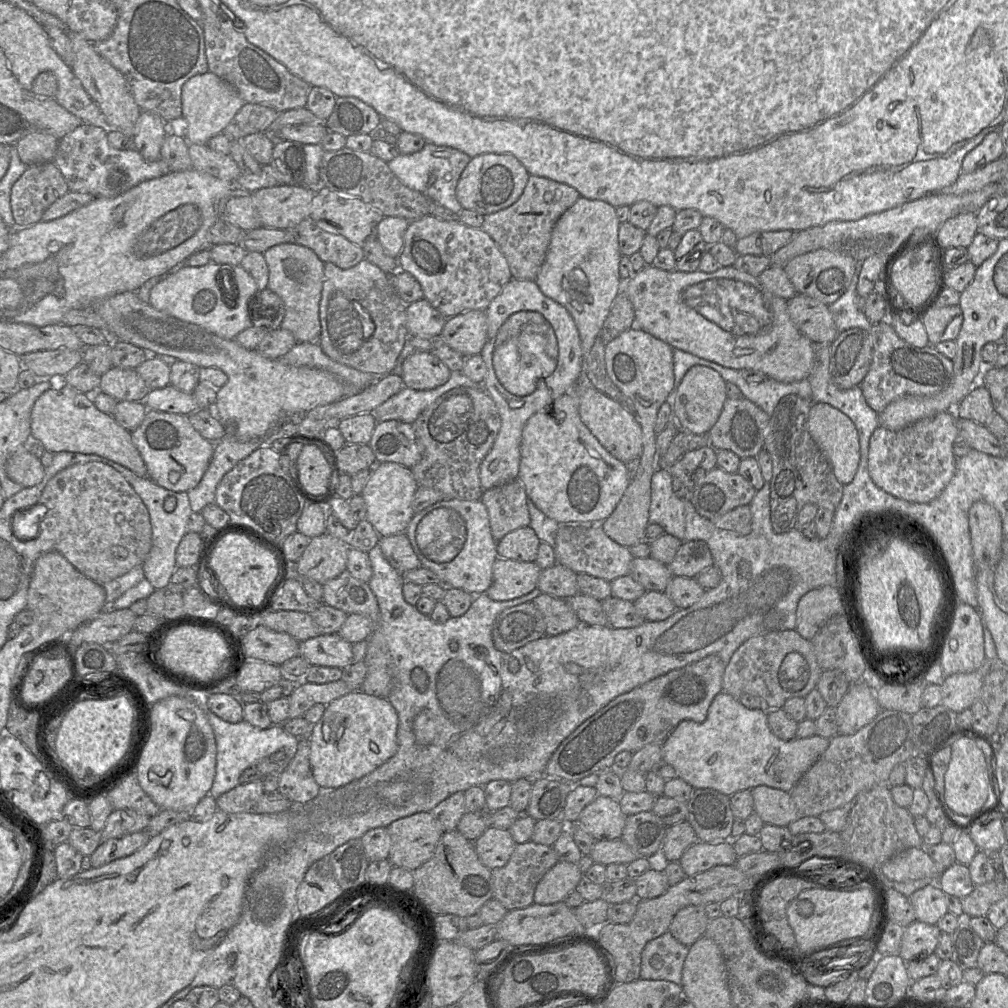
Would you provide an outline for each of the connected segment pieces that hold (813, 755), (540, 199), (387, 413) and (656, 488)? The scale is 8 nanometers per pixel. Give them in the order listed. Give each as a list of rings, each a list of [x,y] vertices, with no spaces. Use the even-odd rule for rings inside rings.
[[[721,691],[714,697],[703,722],[683,720],[674,728],[662,744],[662,758],[673,766],[677,777],[685,780],[694,789],[710,788],[732,796],[737,792],[765,785],[789,793],[827,749],[829,739],[813,735],[788,741],[781,740],[771,732],[767,714],[765,708],[748,709],[737,698]]]
[[[530,175],[522,195],[514,204],[484,216],[482,229],[506,258],[513,279],[536,279],[546,258],[554,225],[579,197],[580,193],[572,186]]]
[[[451,371],[448,381],[443,385],[430,390],[405,387],[369,413],[372,413],[377,423],[396,420],[412,424],[437,398],[459,386],[481,387],[482,384],[475,383],[461,371]]]
[[[658,468],[651,480],[651,504],[649,510],[649,524],[658,524],[663,529],[665,534],[673,535],[674,537],[684,542],[685,535],[685,507],[684,500],[678,498],[672,490],[673,476],[668,469]]]

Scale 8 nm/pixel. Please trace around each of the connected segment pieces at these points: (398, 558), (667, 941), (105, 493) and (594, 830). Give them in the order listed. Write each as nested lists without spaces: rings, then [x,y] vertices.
[[[406,533],[381,537],[378,545],[386,560],[399,573],[422,567]]]
[[[666,931],[642,950],[640,979],[667,980],[682,986],[682,970],[689,947]]]
[[[79,463],[58,472],[28,515],[43,509],[43,521],[51,526],[55,536],[54,550],[100,585],[142,565],[151,549],[152,526],[146,506],[126,479],[107,464]]]
[[[598,795],[582,810],[577,824],[596,840],[614,840],[621,838],[626,818],[619,800]]]

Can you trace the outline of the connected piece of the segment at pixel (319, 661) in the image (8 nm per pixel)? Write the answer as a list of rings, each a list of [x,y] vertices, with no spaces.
[[[338,633],[320,634],[300,642],[299,655],[311,666],[344,669],[353,663],[352,643],[343,639]]]

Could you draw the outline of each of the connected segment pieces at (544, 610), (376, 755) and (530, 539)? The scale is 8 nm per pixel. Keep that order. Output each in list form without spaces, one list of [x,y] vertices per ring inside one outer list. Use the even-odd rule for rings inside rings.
[[[541,593],[531,603],[541,612],[546,623],[545,635],[556,636],[581,623],[568,603],[552,595]]]
[[[353,691],[326,705],[321,719],[311,725],[307,735],[310,746],[310,765],[316,783],[323,791],[330,791],[361,779],[383,765],[398,750],[398,714],[390,701]]]
[[[530,526],[520,527],[497,542],[497,555],[519,562],[535,562],[541,541]]]

